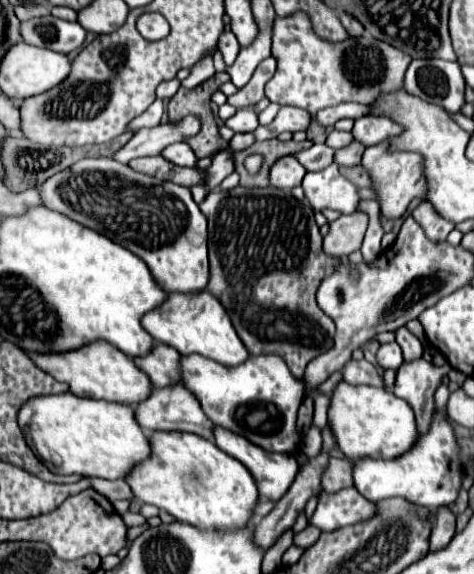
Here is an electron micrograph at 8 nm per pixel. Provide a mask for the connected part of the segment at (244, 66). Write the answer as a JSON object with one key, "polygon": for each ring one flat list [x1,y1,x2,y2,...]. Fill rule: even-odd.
{"polygon":[[259,22,259,40,255,40,255,44,243,48,237,56,237,60,233,62,233,66,227,68,227,74,231,76,231,82,237,88,243,88,251,74,255,72,255,68,259,66,261,60,265,60,267,56,271,56,271,22]]}

